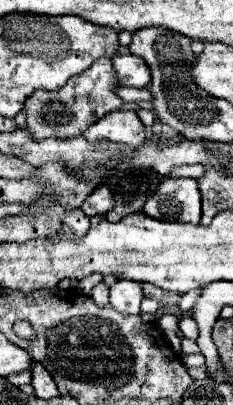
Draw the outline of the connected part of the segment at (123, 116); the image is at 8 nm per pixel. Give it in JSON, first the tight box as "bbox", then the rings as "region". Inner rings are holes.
{"bbox":[85,110,145,148],"region":[[[119,110],[103,116],[85,132],[87,140],[113,140],[121,144],[129,144],[133,148],[145,142],[145,126],[133,110]]]}

